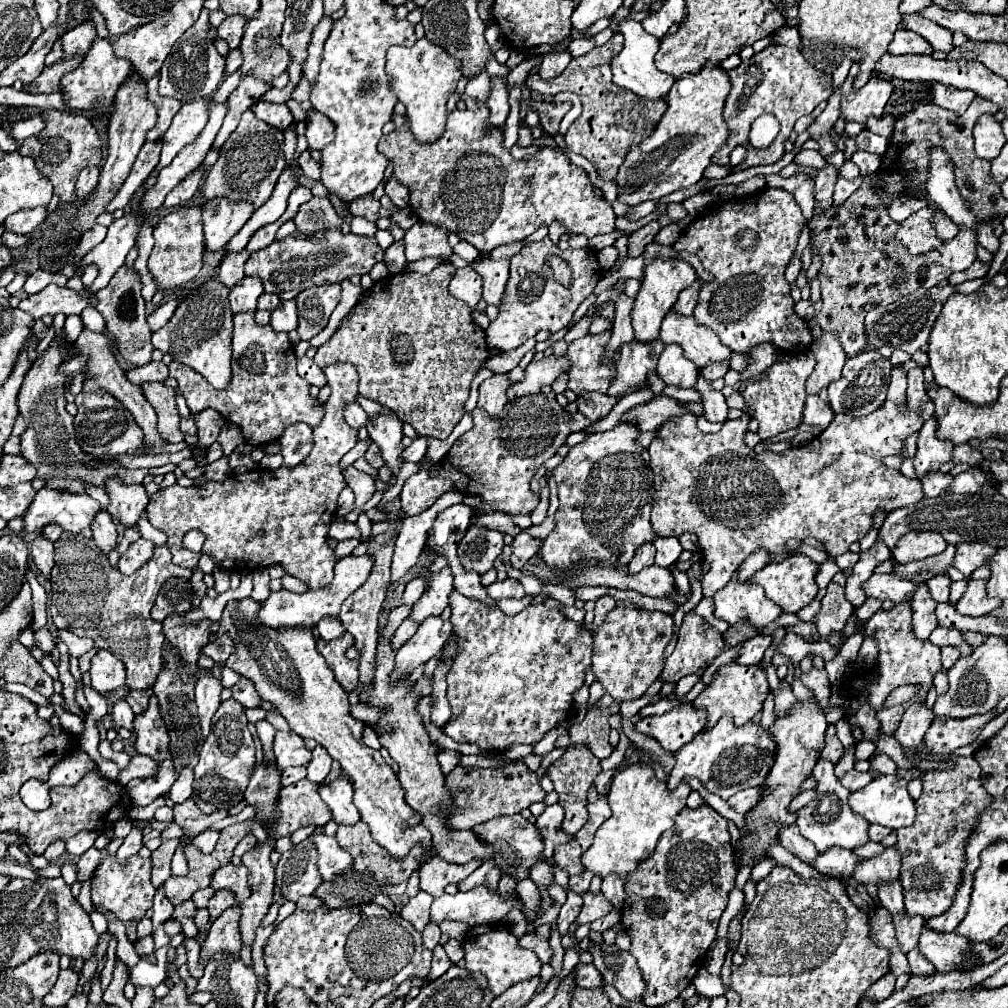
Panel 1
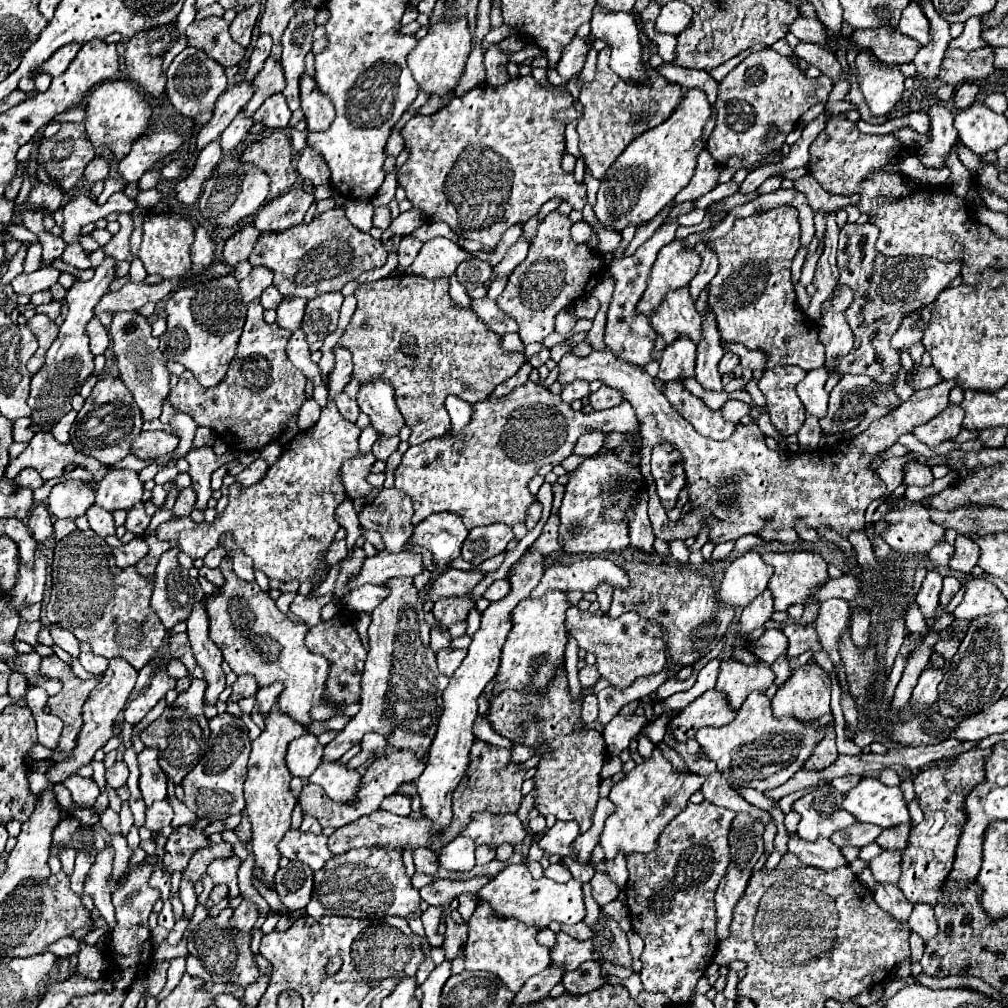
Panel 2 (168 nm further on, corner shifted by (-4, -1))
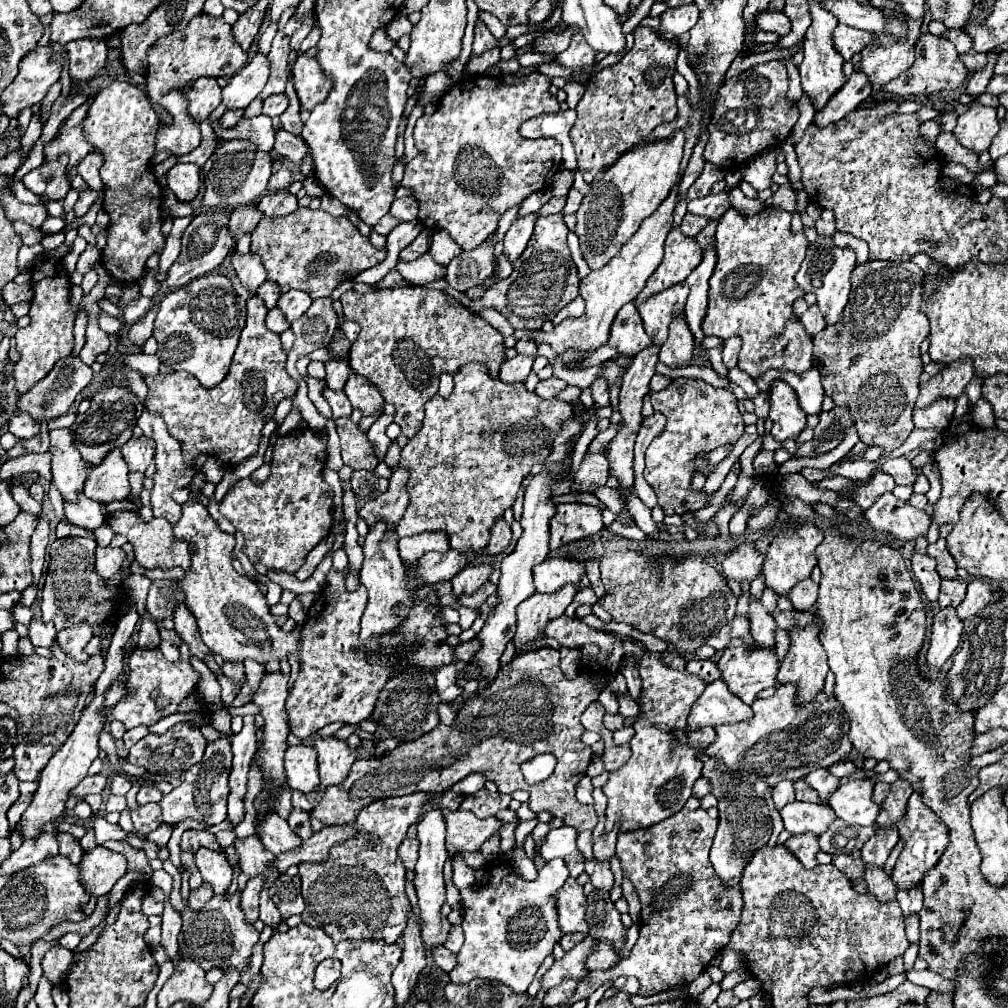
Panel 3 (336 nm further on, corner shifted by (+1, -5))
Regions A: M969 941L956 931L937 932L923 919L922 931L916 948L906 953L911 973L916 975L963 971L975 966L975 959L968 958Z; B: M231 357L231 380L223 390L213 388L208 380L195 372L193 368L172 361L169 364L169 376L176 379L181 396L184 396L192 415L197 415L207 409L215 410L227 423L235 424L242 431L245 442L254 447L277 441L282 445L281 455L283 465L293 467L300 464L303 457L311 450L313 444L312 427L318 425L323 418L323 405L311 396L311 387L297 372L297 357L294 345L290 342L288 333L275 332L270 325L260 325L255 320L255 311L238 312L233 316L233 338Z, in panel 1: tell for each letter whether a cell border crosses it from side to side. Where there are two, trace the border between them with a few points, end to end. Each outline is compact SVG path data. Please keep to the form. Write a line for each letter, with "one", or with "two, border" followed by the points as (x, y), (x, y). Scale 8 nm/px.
A: two, border (917, 946), (919, 951), (936, 970)
B: two, border (311, 427), (303, 422), (290, 423), (278, 439)

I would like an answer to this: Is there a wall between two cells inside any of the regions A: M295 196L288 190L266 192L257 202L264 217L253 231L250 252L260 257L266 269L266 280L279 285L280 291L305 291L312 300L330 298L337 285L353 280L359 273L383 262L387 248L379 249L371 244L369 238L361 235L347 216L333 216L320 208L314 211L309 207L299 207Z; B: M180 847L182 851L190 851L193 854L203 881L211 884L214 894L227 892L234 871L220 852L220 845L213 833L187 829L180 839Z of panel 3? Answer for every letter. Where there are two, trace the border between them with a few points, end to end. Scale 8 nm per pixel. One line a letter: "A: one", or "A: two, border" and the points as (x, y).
A: two, border (298, 206), (295, 212), (284, 216), (264, 216)
B: two, border (219, 850), (200, 846), (192, 853)

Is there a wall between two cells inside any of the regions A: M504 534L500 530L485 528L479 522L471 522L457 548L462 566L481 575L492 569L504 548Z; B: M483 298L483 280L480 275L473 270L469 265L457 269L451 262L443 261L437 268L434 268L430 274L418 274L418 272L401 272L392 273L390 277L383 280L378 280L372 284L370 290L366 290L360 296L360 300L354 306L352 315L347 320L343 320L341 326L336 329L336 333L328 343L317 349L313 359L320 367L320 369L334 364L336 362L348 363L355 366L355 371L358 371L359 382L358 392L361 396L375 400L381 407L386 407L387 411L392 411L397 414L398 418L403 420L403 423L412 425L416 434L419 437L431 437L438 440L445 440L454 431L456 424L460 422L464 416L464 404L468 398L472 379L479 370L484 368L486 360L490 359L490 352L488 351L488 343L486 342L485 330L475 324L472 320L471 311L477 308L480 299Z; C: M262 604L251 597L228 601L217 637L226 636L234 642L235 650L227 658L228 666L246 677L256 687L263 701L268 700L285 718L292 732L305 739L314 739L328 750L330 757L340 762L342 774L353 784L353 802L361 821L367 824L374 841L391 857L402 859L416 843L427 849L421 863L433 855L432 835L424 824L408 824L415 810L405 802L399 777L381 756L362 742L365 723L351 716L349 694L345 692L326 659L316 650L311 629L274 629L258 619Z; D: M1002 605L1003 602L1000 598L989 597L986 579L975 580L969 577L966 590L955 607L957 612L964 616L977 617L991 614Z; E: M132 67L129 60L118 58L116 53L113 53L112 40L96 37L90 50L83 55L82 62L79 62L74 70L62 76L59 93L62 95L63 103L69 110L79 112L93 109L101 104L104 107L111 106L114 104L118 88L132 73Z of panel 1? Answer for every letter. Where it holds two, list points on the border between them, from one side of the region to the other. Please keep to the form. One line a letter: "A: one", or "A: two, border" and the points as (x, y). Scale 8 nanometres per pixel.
A: one
B: two, border (456, 268), (449, 281), (448, 290), (455, 297), (461, 299), (471, 310)
C: one
D: one
E: one

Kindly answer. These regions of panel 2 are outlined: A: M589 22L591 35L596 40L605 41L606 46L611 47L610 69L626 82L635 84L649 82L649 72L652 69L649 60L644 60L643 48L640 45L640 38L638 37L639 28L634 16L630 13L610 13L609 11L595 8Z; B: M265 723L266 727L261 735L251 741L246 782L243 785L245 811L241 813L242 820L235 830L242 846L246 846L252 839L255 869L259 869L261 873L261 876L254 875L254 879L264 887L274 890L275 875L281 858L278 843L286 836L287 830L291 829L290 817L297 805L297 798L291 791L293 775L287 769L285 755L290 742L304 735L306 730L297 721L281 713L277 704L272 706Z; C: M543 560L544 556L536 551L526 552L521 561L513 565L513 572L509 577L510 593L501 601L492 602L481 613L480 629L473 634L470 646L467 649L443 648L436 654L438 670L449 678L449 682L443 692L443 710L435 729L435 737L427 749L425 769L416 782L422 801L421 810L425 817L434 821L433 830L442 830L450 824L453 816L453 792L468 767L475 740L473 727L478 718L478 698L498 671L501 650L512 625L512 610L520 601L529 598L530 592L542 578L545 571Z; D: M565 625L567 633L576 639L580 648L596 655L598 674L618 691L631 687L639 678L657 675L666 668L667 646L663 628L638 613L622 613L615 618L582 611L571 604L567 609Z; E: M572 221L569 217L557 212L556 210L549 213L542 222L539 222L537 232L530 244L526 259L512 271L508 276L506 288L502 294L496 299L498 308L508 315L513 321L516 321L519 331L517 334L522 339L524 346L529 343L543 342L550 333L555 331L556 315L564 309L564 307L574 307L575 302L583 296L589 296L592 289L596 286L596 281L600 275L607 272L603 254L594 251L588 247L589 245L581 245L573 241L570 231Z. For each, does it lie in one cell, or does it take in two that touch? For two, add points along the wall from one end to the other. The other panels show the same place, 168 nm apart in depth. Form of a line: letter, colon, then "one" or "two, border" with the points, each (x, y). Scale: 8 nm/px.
A: one
B: two, border (245, 810), (249, 818), (251, 838)
C: two, border (467, 649), (464, 658), (450, 678)
D: one
E: one

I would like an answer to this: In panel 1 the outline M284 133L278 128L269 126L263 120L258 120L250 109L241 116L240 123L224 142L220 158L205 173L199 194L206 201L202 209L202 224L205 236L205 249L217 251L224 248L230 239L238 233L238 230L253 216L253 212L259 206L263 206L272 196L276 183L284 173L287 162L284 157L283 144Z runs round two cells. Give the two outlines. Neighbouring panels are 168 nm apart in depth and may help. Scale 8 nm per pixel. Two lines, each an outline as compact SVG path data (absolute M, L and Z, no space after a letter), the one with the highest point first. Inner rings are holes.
M248 109L224 142L218 161L205 173L199 194L204 200L227 196L234 201L251 201L255 208L263 206L272 196L278 179L287 167L284 139L282 131L258 120Z
M227 196L205 201L201 207L205 249L214 252L228 245L256 208L251 201L234 201Z

